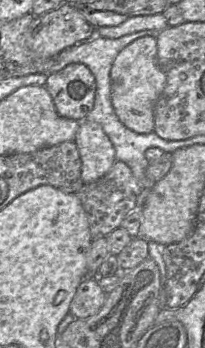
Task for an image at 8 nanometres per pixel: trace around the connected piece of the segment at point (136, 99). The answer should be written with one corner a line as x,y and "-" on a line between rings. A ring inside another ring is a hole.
156,37
138,38
115,58
110,72
111,102
121,123
138,134
154,132
154,106
166,86
166,76
157,61

